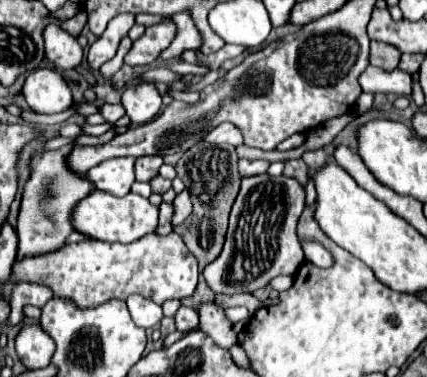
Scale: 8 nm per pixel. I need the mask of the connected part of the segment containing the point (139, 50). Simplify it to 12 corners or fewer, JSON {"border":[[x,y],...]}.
{"border":[[165,18],[147,28],[125,56],[125,64],[155,62],[171,44],[175,24]]}

